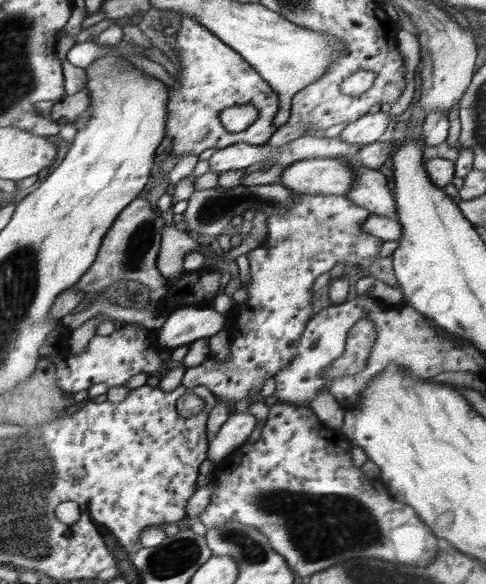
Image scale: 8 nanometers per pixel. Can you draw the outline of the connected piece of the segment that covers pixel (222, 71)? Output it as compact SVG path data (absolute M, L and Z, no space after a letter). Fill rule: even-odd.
M183 16L181 25L171 45L181 62L180 87L167 91L169 101L165 136L171 139L171 145L167 149L168 156L165 153L157 164L161 180L167 179L169 172L177 164L177 159L183 156L199 155L211 147L220 150L237 142L261 146L279 129L274 123L275 115L279 111L279 94L254 70L254 67L246 62L241 54L231 51L227 44L191 16ZM233 105L251 105L259 111L257 119L239 133L225 130L219 120L221 111Z

